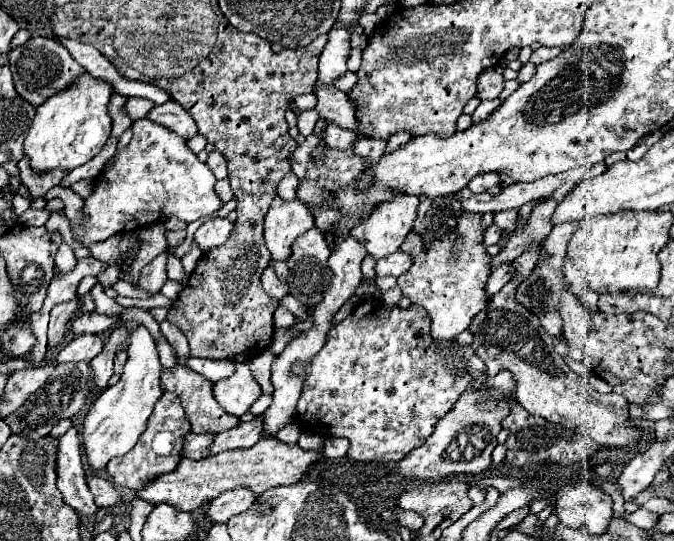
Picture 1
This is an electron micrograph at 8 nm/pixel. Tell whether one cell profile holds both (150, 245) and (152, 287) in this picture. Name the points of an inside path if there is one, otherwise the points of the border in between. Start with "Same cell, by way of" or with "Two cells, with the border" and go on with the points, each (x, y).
Two cells, with the border (138, 287), (138, 278), (141, 271), (157, 255), (170, 251)

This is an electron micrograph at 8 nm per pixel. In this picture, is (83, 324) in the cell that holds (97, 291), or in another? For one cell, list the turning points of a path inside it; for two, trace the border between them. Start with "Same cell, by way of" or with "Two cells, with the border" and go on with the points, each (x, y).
Two cells, with the border (95, 312), (103, 315), (118, 316), (121, 322)

